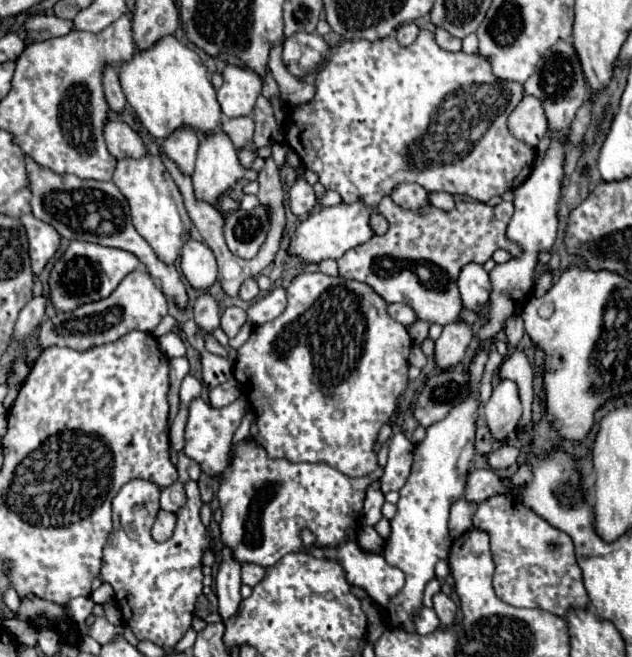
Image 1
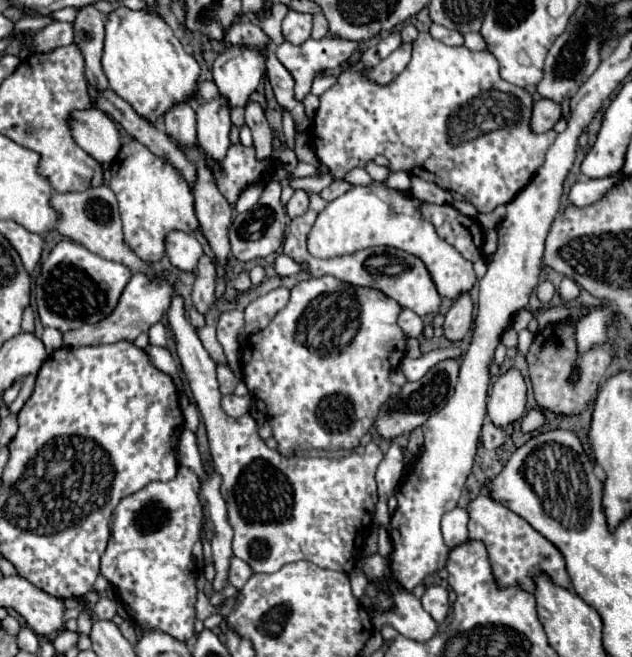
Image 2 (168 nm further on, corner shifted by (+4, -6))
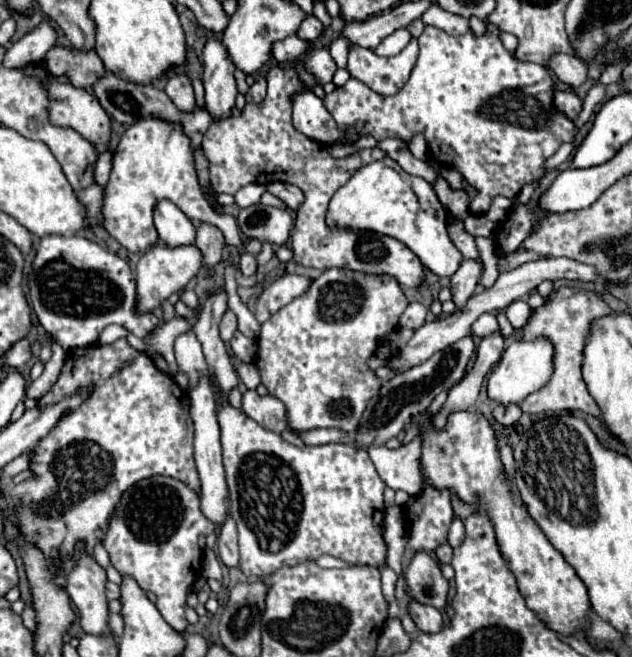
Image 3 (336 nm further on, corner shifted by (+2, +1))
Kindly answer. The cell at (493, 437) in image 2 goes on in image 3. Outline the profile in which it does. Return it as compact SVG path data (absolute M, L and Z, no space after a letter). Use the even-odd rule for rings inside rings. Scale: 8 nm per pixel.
M497 404L497 408L493 410L493 418L503 424L503 426L513 426L519 418L521 418L521 408L519 404Z

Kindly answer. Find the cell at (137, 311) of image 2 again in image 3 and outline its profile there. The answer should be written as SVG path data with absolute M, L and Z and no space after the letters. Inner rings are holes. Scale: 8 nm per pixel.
M153 244L137 262L137 296L139 296L139 312L151 312L163 300L167 300L173 292L183 290L185 284L197 276L203 268L203 252L195 244L187 246L167 246L167 244Z

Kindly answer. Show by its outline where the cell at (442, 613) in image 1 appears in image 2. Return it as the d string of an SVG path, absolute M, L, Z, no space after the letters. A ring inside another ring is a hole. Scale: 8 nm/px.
M439 585L427 587L425 595L421 597L421 603L423 603L423 609L437 623L443 623L445 621L445 617L449 613L449 601L447 601L447 589L445 587L439 587Z

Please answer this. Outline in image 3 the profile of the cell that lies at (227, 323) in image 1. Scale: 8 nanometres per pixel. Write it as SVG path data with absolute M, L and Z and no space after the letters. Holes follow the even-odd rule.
M227 310L227 312L223 314L223 318L221 318L221 324L219 324L221 340L223 340L223 342L229 342L229 340L233 338L235 330L237 330L237 316L235 316L231 310Z

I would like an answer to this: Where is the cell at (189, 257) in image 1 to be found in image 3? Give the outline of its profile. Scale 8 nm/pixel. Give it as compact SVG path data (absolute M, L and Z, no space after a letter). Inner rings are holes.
M159 200L155 204L153 220L159 238L167 246L183 246L195 242L195 226L171 200Z

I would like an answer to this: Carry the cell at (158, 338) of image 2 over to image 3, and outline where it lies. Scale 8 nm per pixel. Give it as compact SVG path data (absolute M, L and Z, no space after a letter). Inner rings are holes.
M43 236L41 238L35 252L33 270L29 272L29 300L41 326L63 350L93 346L101 330L109 324L119 324L139 338L147 338L147 334L159 324L153 314L137 312L135 278L127 262L83 236Z

